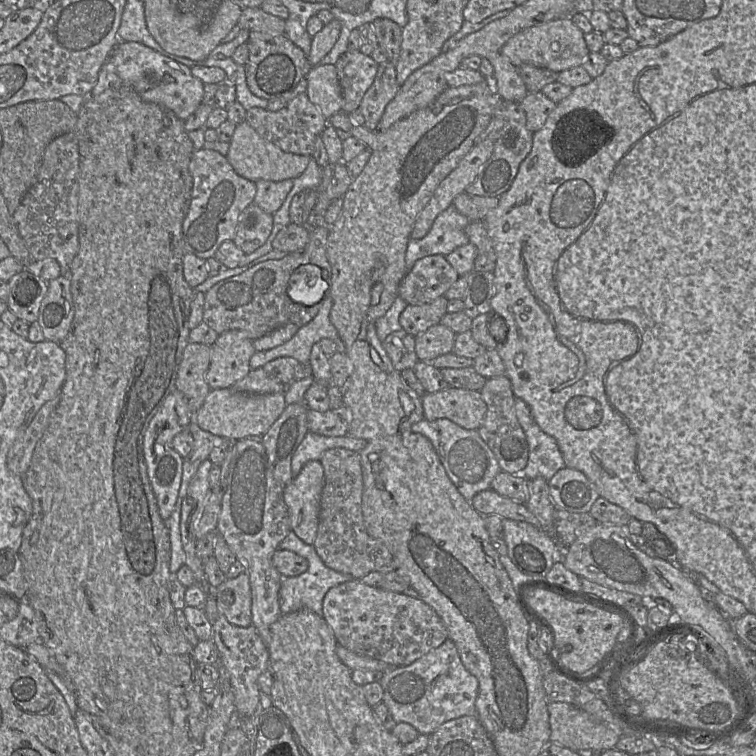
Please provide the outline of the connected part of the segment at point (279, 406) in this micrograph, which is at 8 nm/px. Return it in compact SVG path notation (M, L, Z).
M232 388L210 389L203 405L194 413L198 426L232 442L243 438L261 438L286 407L284 393L251 394Z

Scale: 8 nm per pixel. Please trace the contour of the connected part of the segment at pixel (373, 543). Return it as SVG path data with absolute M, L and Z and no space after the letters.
M332 448L322 454L320 462L324 469L324 487L321 495L317 535L313 543L319 557L328 568L349 574L354 579L361 579L373 571L386 574L395 570L396 563L389 549L380 540L369 536L364 526L362 513L363 476L359 452L344 448Z

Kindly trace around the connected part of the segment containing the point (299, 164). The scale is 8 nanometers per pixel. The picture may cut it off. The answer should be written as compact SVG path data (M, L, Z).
M244 121L235 127L226 158L239 176L255 183L259 180L278 182L295 179L305 171L312 157L282 151Z

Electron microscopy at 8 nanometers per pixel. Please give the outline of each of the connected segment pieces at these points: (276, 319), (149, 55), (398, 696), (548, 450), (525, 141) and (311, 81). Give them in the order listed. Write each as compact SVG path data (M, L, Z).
M316 224L309 231L309 241L303 250L287 254L281 259L260 262L241 274L226 278L212 286L205 293L203 323L215 330L219 335L230 330L240 330L254 340L286 324L296 324L299 328L309 323L318 313L320 302L313 306L305 306L294 302L287 294L287 285L293 271L301 265L314 264L320 267L322 279L330 283L331 266L327 258L327 241L329 227L326 224Z
M120 41L110 61L123 85L134 90L144 101L172 111L185 121L202 103L204 83L191 74L191 69L138 42Z
M450 638L411 664L383 672L379 683L383 689L383 702L395 722L409 723L420 734L431 735L446 721L476 715L479 682L463 665Z
M516 396L515 412L528 443L527 465L520 474L526 480L542 477L548 482L558 470L566 467L557 442L555 438L544 433L540 429L540 427L533 419L528 405L522 399L517 398Z
M493 87L493 117L504 120L504 126L498 139L494 142L491 157L481 167L476 179L469 184L465 192L484 197L500 197L505 193L515 179L519 165L530 153L533 144L533 132L526 127L526 114L520 103L502 98Z
M335 65L314 66L306 79L306 94L326 119L342 111L342 92Z

